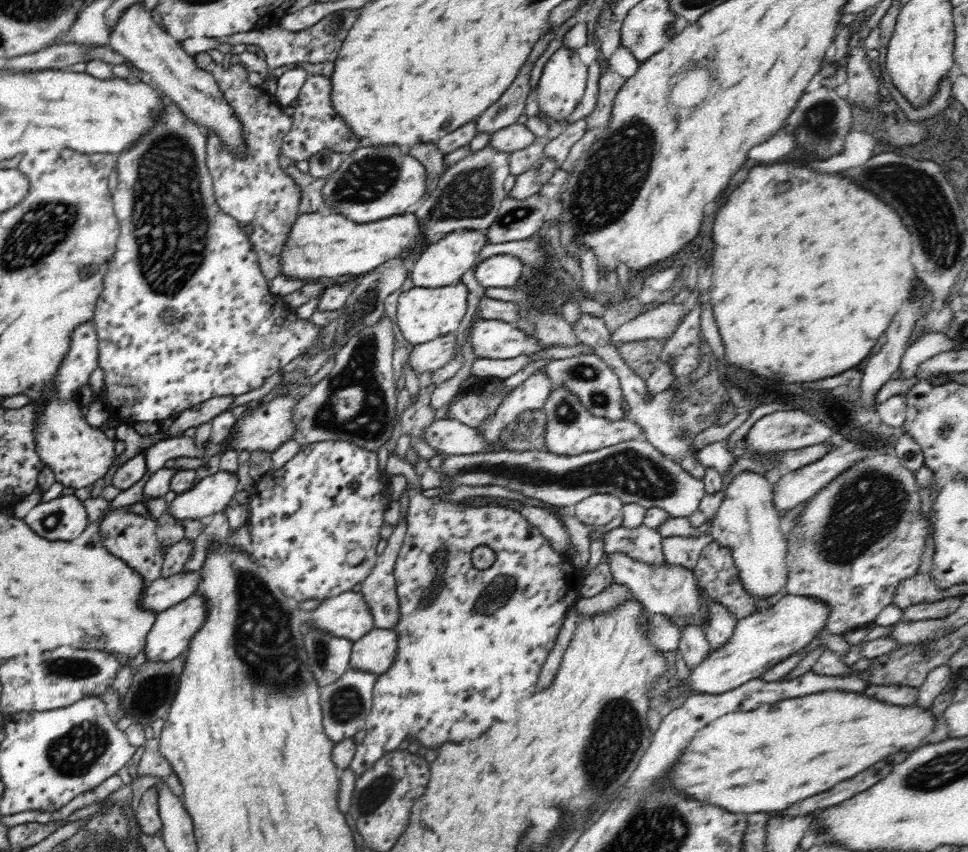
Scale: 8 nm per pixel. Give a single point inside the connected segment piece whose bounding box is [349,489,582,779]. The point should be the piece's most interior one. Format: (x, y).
(468, 640)

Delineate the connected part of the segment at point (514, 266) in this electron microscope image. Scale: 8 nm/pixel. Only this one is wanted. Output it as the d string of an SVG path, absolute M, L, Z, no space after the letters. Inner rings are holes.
M494 254L494 256L478 262L474 266L474 277L484 288L512 286L520 278L523 262L510 254Z

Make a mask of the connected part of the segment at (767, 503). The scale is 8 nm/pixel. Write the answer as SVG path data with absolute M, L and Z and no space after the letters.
M757 473L738 475L727 488L708 532L731 552L739 583L754 600L776 596L786 586L789 572L788 543L780 529L782 513L772 506L771 486Z

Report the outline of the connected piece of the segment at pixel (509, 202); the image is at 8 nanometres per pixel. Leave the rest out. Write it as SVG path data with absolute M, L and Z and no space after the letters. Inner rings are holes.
M534 194L528 200L513 200L513 198L506 197L495 219L482 231L486 238L486 245L527 240L534 233L538 233L542 218L548 214L548 203L538 201L538 195Z

